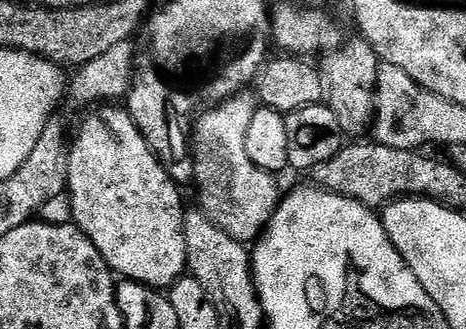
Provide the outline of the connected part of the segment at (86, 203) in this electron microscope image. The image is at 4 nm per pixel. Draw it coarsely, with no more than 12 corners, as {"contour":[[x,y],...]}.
{"contour":[[120,106],[68,150],[71,219],[113,273],[188,272],[173,173]]}

